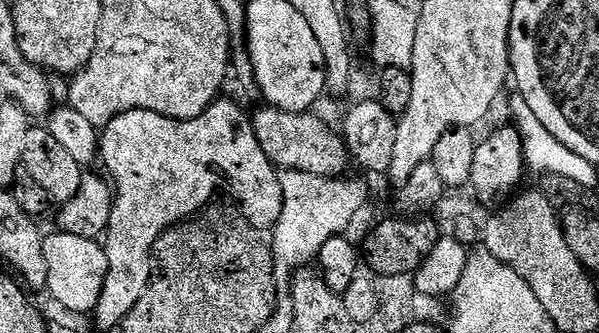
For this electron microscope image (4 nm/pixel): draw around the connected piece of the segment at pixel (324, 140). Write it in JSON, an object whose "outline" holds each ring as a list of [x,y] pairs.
{"outline":[[[272,107],[262,108],[257,114],[252,114],[253,130],[257,132],[263,155],[267,155],[267,159],[278,170],[340,178],[344,174],[341,172],[351,165],[344,136],[334,126],[333,130],[323,118],[316,117],[316,112],[292,113]]]}

